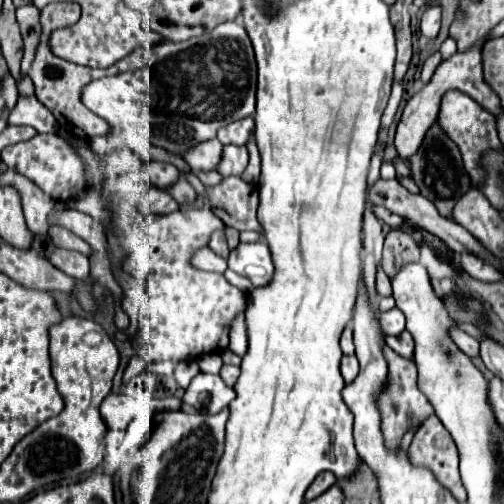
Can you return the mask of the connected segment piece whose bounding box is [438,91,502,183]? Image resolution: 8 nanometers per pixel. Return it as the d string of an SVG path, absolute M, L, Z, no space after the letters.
M448 91L448 93L444 93L444 99L440 103L438 123L440 123L442 131L446 131L446 135L450 135L450 139L460 149L460 155L462 155L462 161L464 161L464 169L468 171L468 175L472 175L474 181L480 183L482 177L484 177L480 153L484 149L502 147L502 143L498 139L498 131L496 131L496 119L488 111L484 111L472 97L464 95L462 91Z

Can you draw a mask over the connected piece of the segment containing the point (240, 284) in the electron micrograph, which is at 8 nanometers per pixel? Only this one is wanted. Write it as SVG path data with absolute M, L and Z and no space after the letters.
M230 269L224 273L224 277L226 277L226 279L228 279L228 281L234 285L234 287L242 289L244 293L250 293L250 291L254 289L254 287L252 287L252 283L248 283L248 281L246 281L242 275L236 275L236 273L234 273L234 271L230 271Z

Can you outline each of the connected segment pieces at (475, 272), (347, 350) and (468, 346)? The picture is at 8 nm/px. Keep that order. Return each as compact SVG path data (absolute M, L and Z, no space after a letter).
M460 255L460 261L464 265L464 269L474 277L474 279L480 281L502 281L502 277L496 273L496 269L483 262L482 259L478 259L476 255Z
M348 325L342 333L342 339L340 339L340 347L342 347L342 353L344 355L354 355L354 343L352 343L352 325Z
M452 327L450 335L452 335L452 341L460 347L460 351L464 351L468 357L480 355L480 343L474 337L470 337L466 331L462 331L460 327Z

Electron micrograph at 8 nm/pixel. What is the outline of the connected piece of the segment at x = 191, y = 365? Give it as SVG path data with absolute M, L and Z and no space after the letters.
M186 361L186 363L178 363L178 367L176 367L176 371L174 371L174 377L176 377L176 383L178 383L182 389L186 389L196 373L200 373L198 363L196 363L196 361Z

